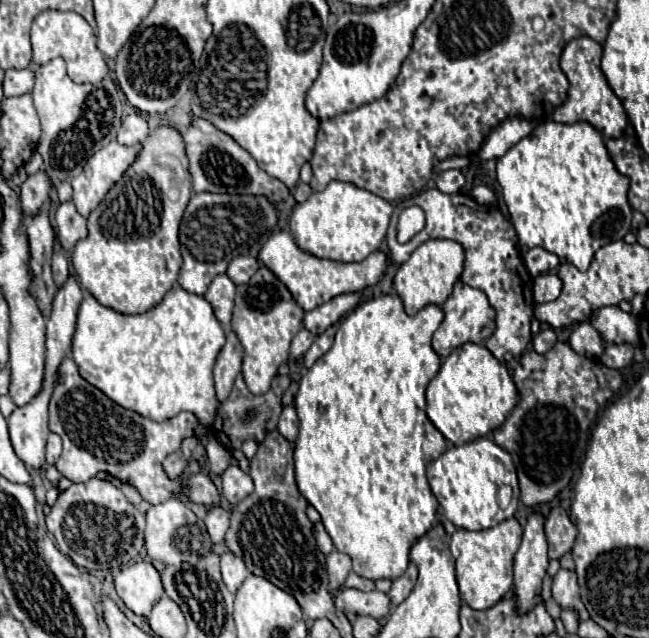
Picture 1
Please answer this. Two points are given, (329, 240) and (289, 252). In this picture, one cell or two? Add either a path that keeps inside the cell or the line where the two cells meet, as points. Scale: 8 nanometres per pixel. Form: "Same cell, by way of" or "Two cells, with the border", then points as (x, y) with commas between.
Two cells, with the border (289, 232), (301, 251), (326, 260), (363, 262), (371, 253), (381, 249)

